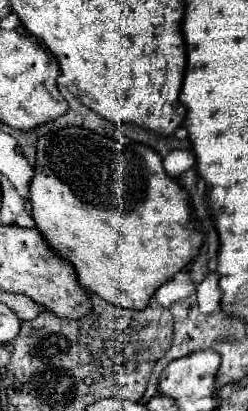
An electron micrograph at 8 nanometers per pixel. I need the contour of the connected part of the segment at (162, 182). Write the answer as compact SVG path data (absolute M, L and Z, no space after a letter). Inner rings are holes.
M67 126L67 128L59 128L57 132L49 132L45 136L41 136L37 140L37 162L35 162L35 176L31 178L31 184L29 184L29 198L27 202L31 204L31 216L37 224L37 230L41 232L41 236L47 240L49 248L63 260L71 262L73 268L77 270L77 280L83 288L87 288L89 292L101 296L103 300L111 302L111 304L117 304L121 308L135 308L135 310L141 310L147 306L149 298L153 296L153 292L167 280L171 280L171 276L175 272L179 272L185 264L191 262L191 258L199 252L201 244L203 244L203 236L191 228L189 224L189 204L187 204L187 192L183 190L183 186L171 178L165 170L163 170L163 164L161 164L161 156L147 148L145 144L137 144L133 142L133 148L131 146L125 146L125 144L119 144L115 140L105 140L93 132L87 132L85 128L77 128L77 126Z

